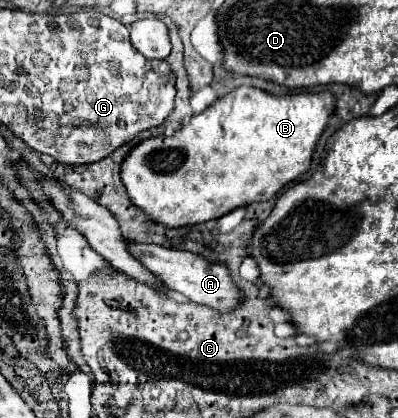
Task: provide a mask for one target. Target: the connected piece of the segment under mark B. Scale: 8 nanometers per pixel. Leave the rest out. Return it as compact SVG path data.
M237 87L217 99L203 113L195 115L193 121L181 127L175 135L149 137L141 141L125 157L121 165L121 179L133 205L143 209L151 221L165 227L183 227L219 219L241 205L271 199L289 181L307 173L315 145L333 111L335 95L331 91L271 95L257 87Z

